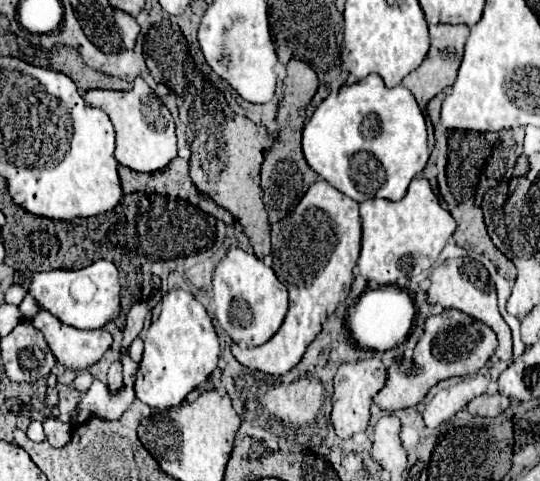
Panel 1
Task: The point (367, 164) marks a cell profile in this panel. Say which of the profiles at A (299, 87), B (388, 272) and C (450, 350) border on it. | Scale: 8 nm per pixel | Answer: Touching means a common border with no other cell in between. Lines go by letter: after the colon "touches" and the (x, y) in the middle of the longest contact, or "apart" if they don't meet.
A: touches (303, 152)
B: touches (387, 198)
C: apart

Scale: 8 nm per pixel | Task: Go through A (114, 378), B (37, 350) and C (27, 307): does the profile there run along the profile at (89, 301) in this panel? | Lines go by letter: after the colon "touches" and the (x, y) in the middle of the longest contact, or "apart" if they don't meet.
A: apart
B: apart
C: touches (36, 300)

